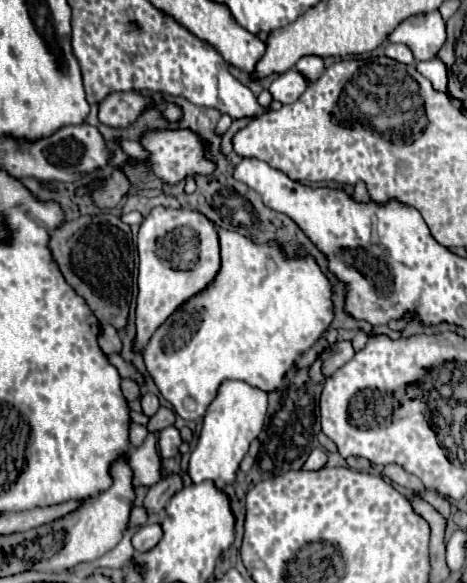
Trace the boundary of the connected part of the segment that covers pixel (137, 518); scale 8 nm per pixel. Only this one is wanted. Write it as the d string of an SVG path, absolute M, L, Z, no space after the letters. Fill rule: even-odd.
M134 507L134 509L130 511L130 521L128 521L128 529L130 529L130 527L138 527L138 525L144 525L144 523L146 523L146 519L148 519L146 511L144 511L142 507Z

